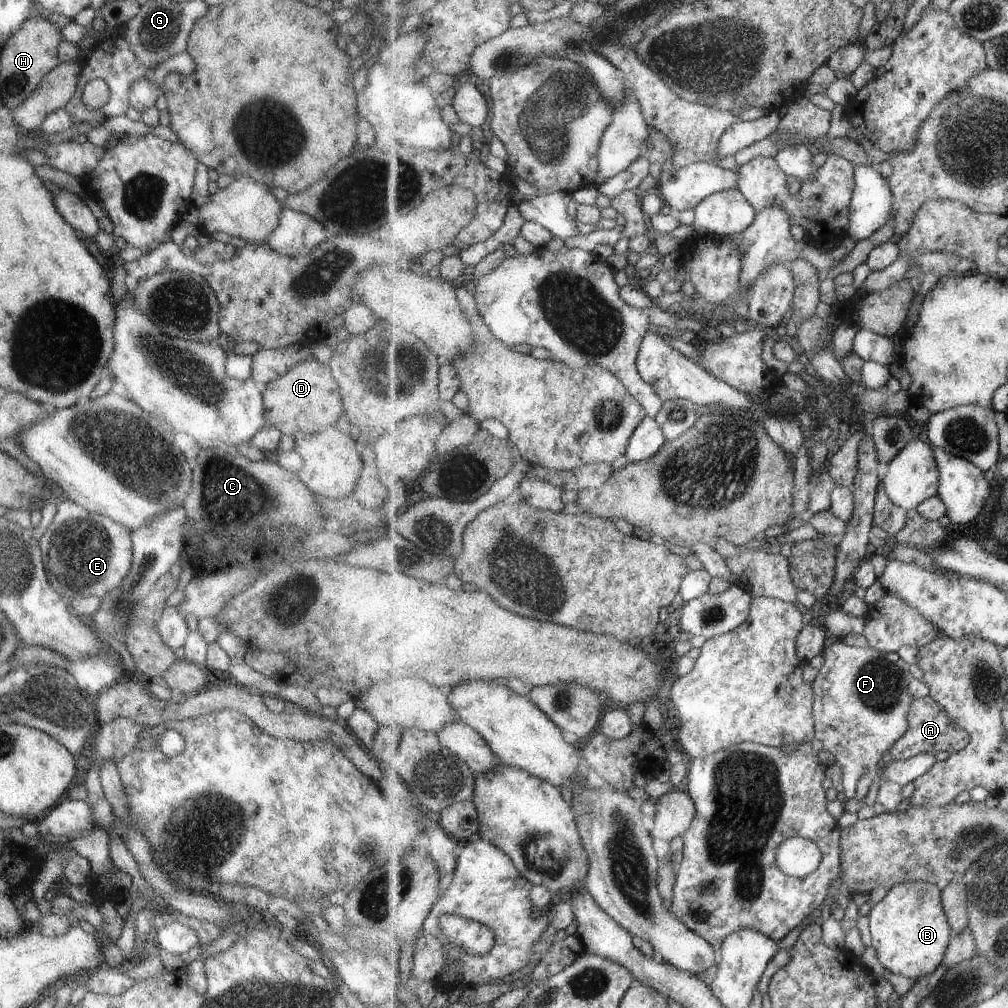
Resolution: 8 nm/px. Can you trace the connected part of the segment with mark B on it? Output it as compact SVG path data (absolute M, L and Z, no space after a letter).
M923 881L896 885L871 908L868 917L873 935L872 946L882 966L891 973L916 981L932 975L944 962L953 930L939 885Z

